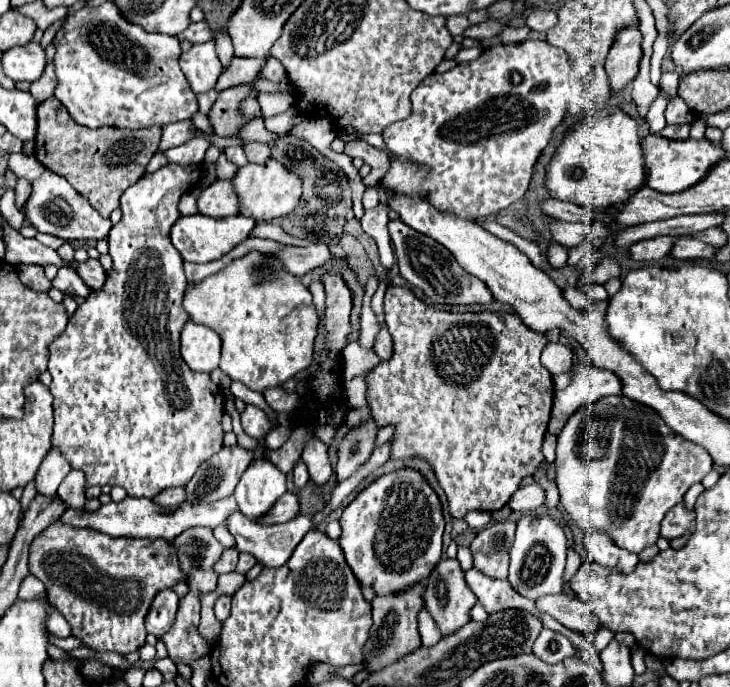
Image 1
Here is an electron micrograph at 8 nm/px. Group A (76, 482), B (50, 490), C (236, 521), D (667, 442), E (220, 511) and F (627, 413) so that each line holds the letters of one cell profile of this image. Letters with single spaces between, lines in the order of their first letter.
A
B
C
D F
E

